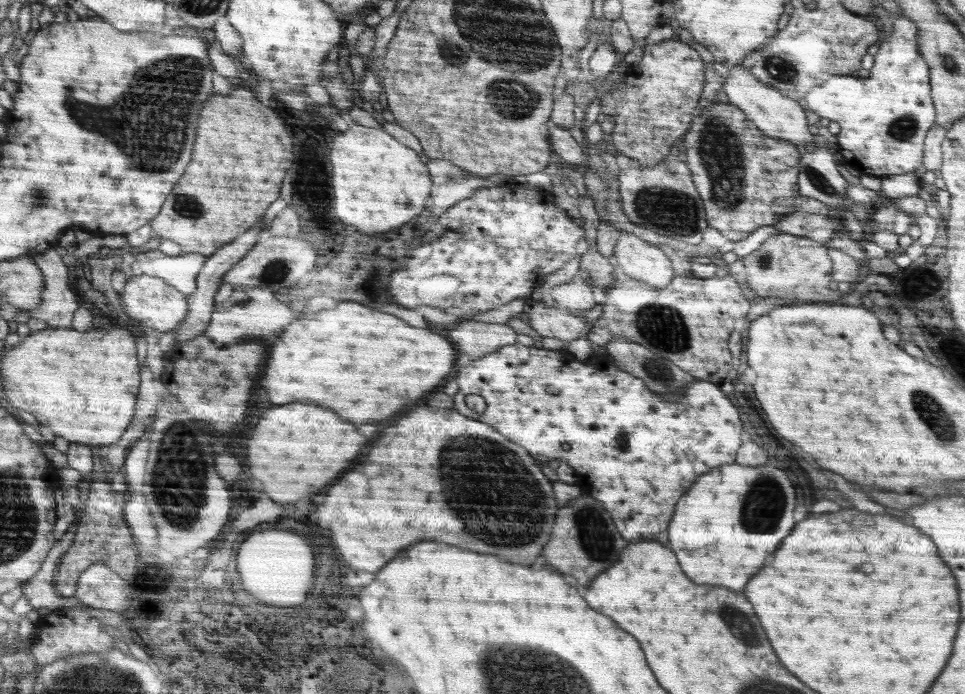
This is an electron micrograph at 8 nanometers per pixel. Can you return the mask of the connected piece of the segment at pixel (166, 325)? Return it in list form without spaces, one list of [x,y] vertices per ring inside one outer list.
[[[150,275],[134,277],[127,281],[121,294],[119,313],[140,321],[144,326],[161,333],[176,331],[188,318],[191,311],[189,296],[180,292],[178,287],[172,286],[162,278]]]

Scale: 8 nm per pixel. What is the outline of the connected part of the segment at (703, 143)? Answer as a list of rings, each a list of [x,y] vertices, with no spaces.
[[[718,100],[696,114],[692,128],[682,140],[687,148],[687,164],[695,187],[703,200],[708,225],[726,239],[744,240],[761,227],[771,227],[776,220],[794,212],[828,215],[823,201],[800,196],[799,164],[803,149],[791,142],[768,136],[734,104]]]

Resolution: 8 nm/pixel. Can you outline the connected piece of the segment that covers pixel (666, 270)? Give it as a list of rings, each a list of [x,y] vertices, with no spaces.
[[[612,228],[616,232],[617,243],[614,245],[614,255],[623,272],[632,279],[653,284],[656,288],[666,288],[676,276],[676,264],[672,264],[671,256],[664,252],[663,248],[656,244],[649,244],[648,240],[642,240],[622,230]]]

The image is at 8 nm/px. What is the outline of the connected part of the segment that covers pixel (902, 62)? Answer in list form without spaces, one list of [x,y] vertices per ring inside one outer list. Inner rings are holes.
[[[904,15],[893,17],[892,34],[885,36],[878,45],[879,50],[873,56],[873,67],[867,78],[855,74],[832,76],[826,83],[812,88],[806,96],[807,109],[821,118],[840,124],[837,150],[845,158],[845,163],[861,174],[889,177],[914,172],[923,164],[927,132],[935,124],[935,108],[931,97],[929,66],[919,52],[919,37],[915,21]]]

